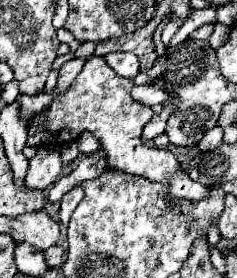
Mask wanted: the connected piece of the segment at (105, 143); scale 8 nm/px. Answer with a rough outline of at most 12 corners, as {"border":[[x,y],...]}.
{"border":[[89,56],[73,84],[29,120],[29,146],[89,130],[113,168],[203,200],[169,150],[141,142],[153,110],[135,82]]}

